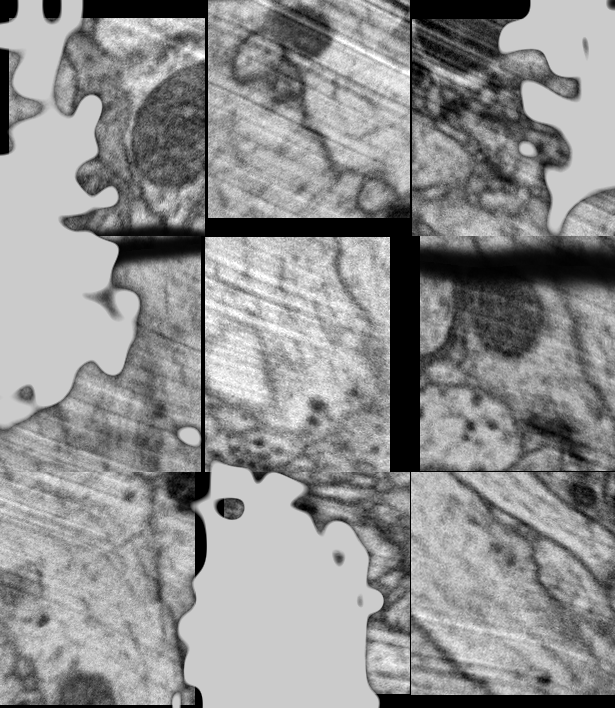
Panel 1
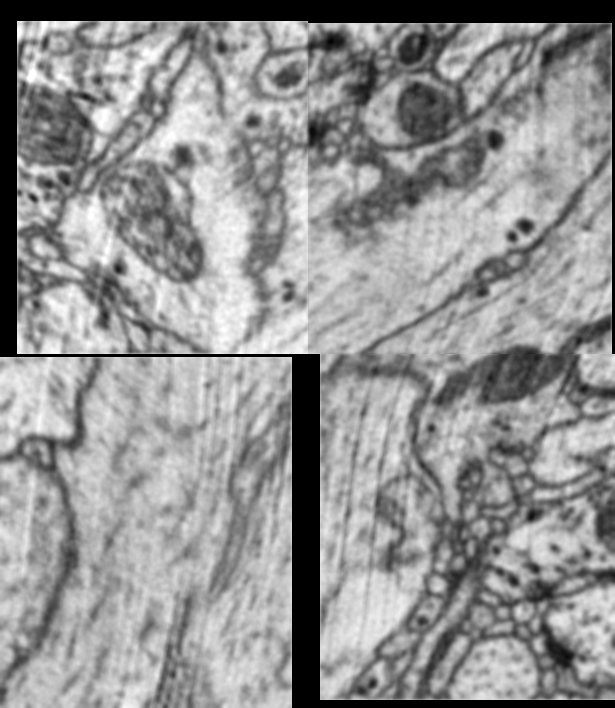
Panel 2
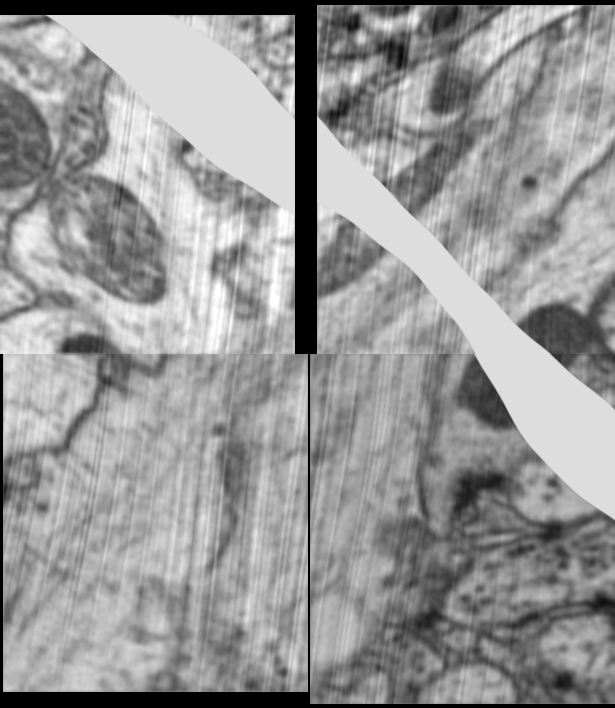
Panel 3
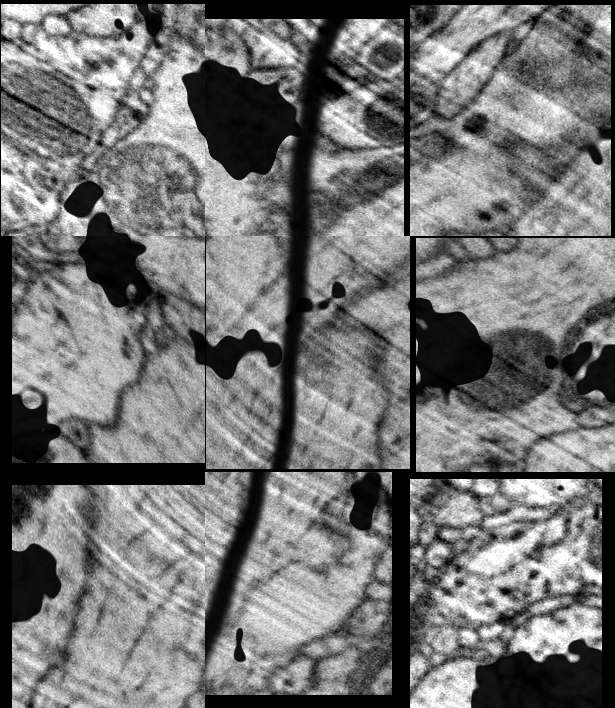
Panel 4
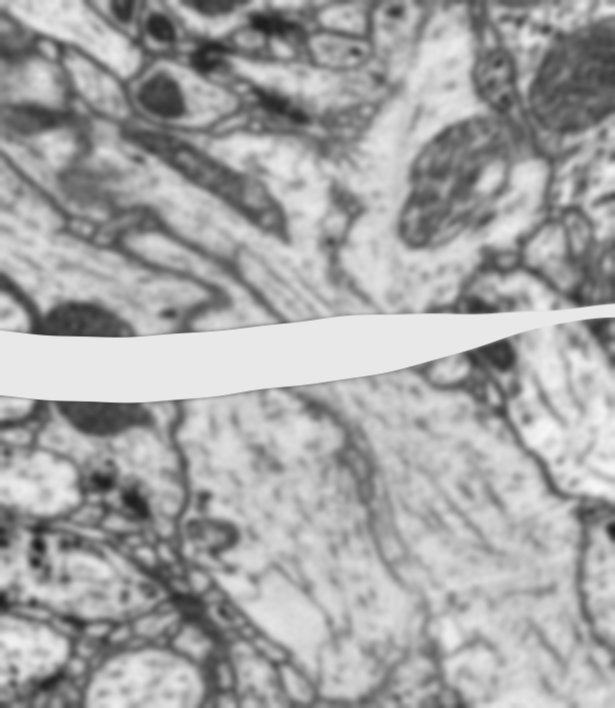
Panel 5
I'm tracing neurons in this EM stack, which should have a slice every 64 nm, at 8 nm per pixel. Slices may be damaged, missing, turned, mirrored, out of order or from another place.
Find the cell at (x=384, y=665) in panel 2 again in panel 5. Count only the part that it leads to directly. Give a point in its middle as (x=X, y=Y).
(x=296, y=687)

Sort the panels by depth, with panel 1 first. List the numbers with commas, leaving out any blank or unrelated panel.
1, 3, 5, 4, 2

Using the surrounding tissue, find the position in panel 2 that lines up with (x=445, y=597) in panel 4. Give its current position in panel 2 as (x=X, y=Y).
(x=482, y=571)

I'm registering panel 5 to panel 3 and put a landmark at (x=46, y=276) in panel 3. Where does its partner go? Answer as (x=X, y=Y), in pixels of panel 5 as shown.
(x=508, y=226)

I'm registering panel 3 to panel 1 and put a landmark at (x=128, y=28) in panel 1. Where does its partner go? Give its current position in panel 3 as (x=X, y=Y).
(x=55, y=44)

